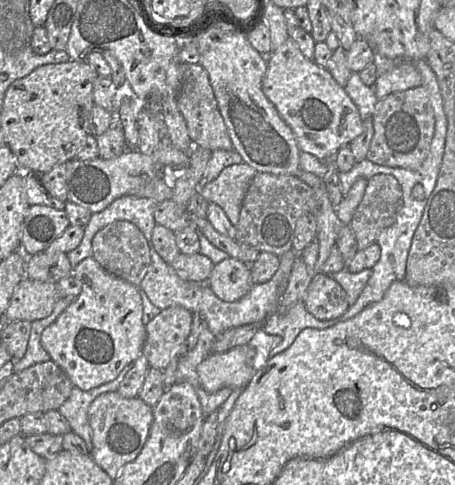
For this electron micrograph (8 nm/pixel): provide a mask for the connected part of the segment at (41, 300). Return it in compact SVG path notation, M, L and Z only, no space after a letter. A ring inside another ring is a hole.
M25 276L16 286L4 320L35 321L51 314L58 301L57 283L33 280Z

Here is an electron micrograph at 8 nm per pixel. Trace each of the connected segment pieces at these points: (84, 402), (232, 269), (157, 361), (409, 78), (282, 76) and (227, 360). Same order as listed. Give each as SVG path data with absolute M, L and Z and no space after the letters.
M132 365L125 366L114 380L90 390L82 390L74 386L69 398L58 409L70 423L71 430L85 441L90 455L92 450L92 429L89 423L88 409L99 395L117 391Z
M228 257L213 265L207 284L221 300L237 301L253 286L250 265L240 259Z
M182 306L161 310L145 325L143 354L150 367L164 370L190 334L193 313Z
M404 61L377 77L373 88L379 100L391 93L418 87L422 76L411 61Z
M290 37L266 57L266 62L262 91L292 130L300 151L327 160L361 133L363 121L351 97L326 68L304 57Z
M250 344L209 354L197 367L202 387L210 393L222 388L245 388L256 371L255 356L256 350Z

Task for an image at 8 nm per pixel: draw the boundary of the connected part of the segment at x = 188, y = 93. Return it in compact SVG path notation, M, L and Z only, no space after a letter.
M180 64L181 85L177 95L177 106L184 117L189 137L194 146L210 151L233 150L223 117L218 109L217 100L211 87L207 71L199 64Z

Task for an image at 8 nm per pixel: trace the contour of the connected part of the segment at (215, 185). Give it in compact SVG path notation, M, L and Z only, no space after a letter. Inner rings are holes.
M242 162L225 167L212 181L197 186L200 194L210 203L220 206L230 222L238 223L240 209L249 184L257 171Z

